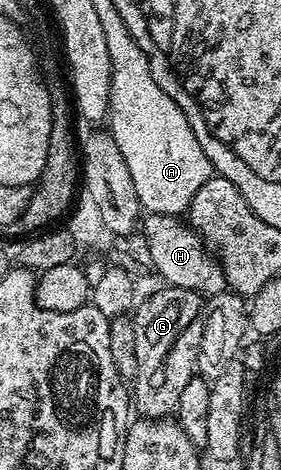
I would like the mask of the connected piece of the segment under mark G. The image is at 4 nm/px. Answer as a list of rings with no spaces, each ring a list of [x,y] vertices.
[[[161,285],[145,300],[136,304],[132,312],[135,327],[135,375],[131,380],[131,407],[143,419],[168,419],[179,405],[179,397],[187,381],[195,377],[197,358],[199,357],[199,341],[203,341],[203,296],[198,291],[188,291],[168,285]]]

